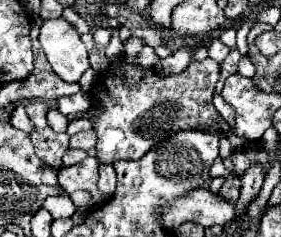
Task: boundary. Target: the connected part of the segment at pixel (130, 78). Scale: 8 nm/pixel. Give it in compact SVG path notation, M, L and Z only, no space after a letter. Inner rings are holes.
M131 36L123 40L123 54L119 62L111 64L105 72L99 74L97 84L91 88L91 110L83 112L85 118L93 122L93 128L99 136L97 140L97 158L103 164L113 164L115 160L139 160L143 158L155 144L161 140L175 136L181 130L203 130L211 132L215 136L227 138L227 132L221 128L221 114L213 106L213 88L219 78L219 64L215 60L201 60L201 62L191 62L181 74L175 76L159 76L153 68L143 68L137 62L137 56L143 48L145 40Z

